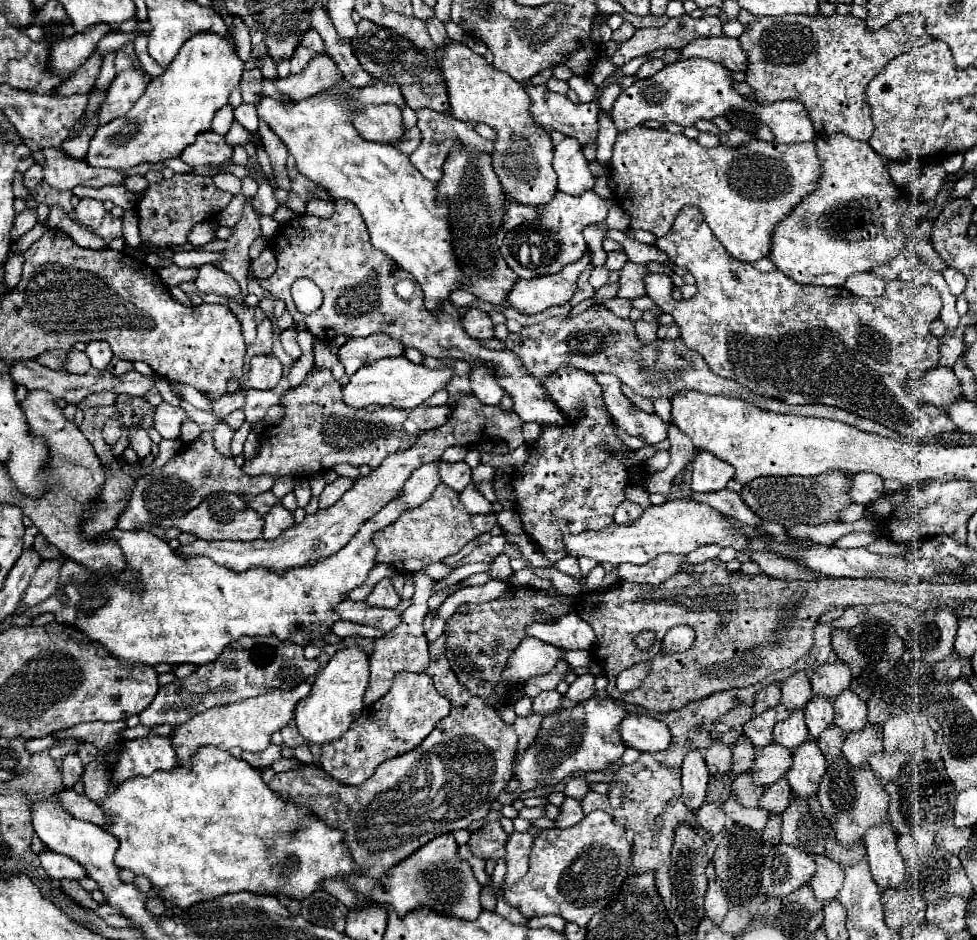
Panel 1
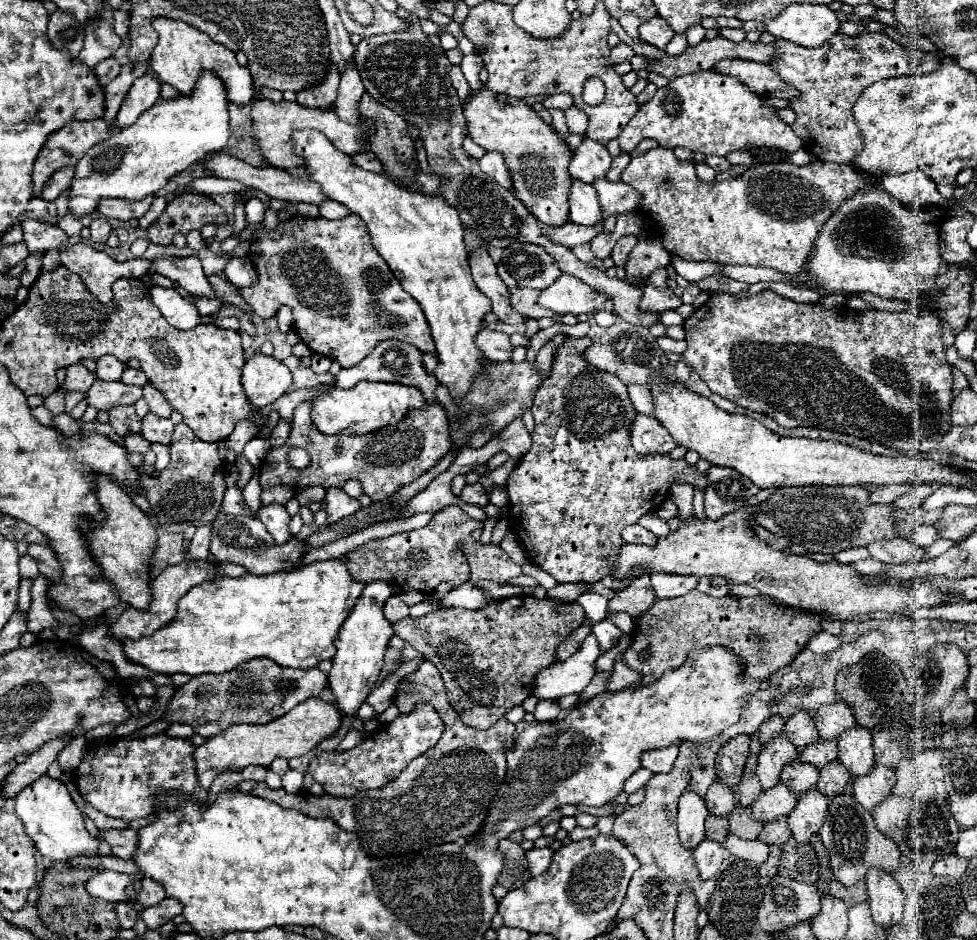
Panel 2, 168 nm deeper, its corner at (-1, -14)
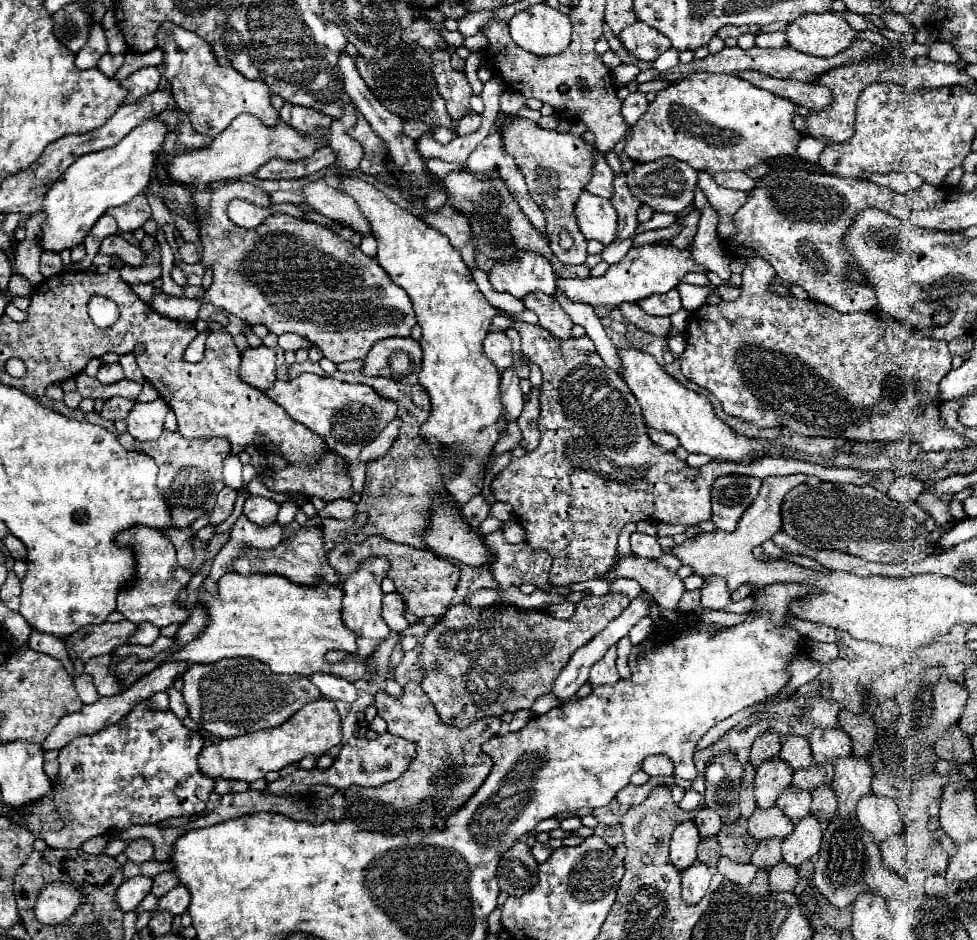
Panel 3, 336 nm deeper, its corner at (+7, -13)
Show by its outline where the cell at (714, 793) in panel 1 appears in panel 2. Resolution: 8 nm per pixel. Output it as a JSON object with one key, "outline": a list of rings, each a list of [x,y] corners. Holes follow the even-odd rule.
{"outline":[[[709,816],[705,820],[705,828],[707,828],[707,838],[723,842],[727,838],[727,834],[729,834],[727,816]]]}

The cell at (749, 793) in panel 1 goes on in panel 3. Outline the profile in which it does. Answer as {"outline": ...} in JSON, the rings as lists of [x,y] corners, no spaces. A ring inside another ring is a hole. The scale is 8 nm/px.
{"outline":[[[737,823],[733,825],[723,825],[719,835],[719,847],[721,847],[721,855],[731,859],[733,863],[749,863],[755,847],[759,845],[755,839],[751,839],[751,835],[745,831],[745,825],[741,825],[741,829],[737,829]]]}

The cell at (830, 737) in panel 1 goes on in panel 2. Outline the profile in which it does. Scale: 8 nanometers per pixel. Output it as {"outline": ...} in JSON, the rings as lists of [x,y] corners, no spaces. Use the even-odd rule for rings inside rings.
{"outline":[[[837,760],[827,764],[827,768],[819,770],[819,782],[817,788],[825,796],[835,796],[845,790],[845,786],[851,782],[851,776],[847,776],[847,768],[843,768]]]}

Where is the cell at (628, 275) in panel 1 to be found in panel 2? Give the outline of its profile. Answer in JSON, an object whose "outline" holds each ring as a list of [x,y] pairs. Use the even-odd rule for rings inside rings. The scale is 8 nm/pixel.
{"outline":[[[655,270],[643,286],[639,308],[643,308],[643,312],[663,312],[663,310],[675,310],[681,304],[683,304],[681,298],[667,286],[667,272],[663,276],[661,272]]]}

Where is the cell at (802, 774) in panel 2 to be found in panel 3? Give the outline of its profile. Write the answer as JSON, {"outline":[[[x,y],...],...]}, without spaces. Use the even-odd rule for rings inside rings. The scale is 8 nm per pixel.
{"outline":[[[787,787],[777,799],[777,807],[793,823],[799,823],[799,819],[805,819],[811,813],[811,795],[807,791],[795,791],[793,787]]]}

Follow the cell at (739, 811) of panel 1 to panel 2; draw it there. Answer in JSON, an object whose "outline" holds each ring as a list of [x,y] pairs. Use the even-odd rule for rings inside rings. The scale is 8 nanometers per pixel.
{"outline":[[[729,834],[725,844],[723,844],[733,856],[741,858],[741,860],[749,860],[749,862],[765,862],[767,854],[769,854],[769,846],[763,844],[761,840],[739,840],[739,836]]]}

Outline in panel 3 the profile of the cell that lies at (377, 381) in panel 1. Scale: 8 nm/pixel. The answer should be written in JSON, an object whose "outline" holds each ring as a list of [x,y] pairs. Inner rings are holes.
{"outline":[[[303,373],[291,381],[275,381],[265,395],[281,405],[293,421],[303,423],[313,433],[321,435],[327,447],[347,459],[351,465],[365,465],[359,459],[361,449],[371,443],[395,417],[397,405],[389,399],[379,397],[371,387],[361,383],[345,383],[331,377],[317,377]]]}

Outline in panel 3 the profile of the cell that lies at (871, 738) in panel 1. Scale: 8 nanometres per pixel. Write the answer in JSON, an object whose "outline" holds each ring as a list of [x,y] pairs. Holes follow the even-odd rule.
{"outline":[[[865,795],[857,805],[857,819],[877,843],[883,843],[889,835],[899,835],[903,829],[901,813],[893,799]]]}

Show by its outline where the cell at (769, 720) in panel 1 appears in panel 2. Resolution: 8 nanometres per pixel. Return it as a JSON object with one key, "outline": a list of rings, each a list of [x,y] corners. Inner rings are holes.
{"outline":[[[783,734],[775,736],[775,740],[771,740],[771,744],[765,744],[759,750],[755,774],[757,774],[763,790],[773,788],[779,782],[779,774],[781,774],[783,764],[793,760],[795,756],[797,756],[795,746]]]}

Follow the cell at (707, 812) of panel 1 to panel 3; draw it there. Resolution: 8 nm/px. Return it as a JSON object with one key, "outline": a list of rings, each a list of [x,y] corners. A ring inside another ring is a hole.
{"outline":[[[693,863],[681,873],[681,895],[687,905],[697,905],[709,891],[711,869],[703,863]]]}

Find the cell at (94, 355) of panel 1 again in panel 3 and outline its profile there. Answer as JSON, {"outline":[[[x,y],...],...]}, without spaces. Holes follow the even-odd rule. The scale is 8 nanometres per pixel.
{"outline":[[[113,363],[113,365],[101,365],[97,379],[99,379],[103,385],[117,383],[117,381],[123,379],[123,369],[121,369],[119,363]]]}

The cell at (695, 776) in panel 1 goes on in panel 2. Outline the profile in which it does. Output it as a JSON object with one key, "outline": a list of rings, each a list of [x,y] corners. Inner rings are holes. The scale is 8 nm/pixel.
{"outline":[[[683,792],[679,798],[679,814],[677,814],[677,824],[679,824],[679,838],[681,844],[689,850],[693,850],[703,838],[705,838],[705,818],[709,816],[705,800],[697,792]]]}

